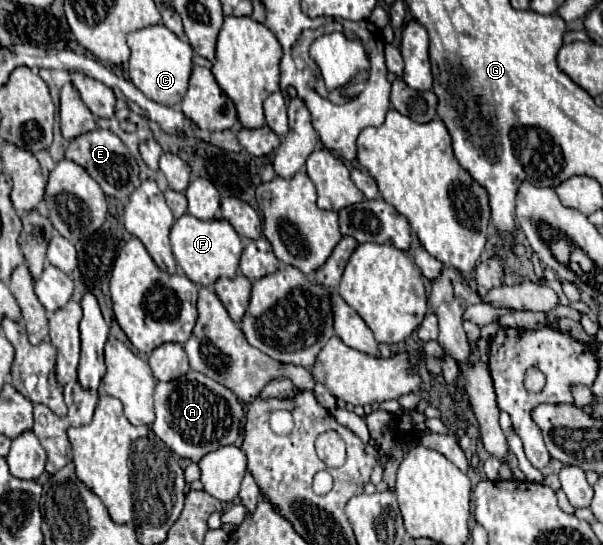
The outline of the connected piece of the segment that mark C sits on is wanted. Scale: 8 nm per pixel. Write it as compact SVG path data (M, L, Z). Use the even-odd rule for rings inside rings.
M164 24L156 26L146 26L136 32L128 34L128 46L130 46L130 66L128 74L130 80L136 88L144 92L146 98L164 104L164 106L174 106L182 102L186 88L188 88L188 78L192 74L192 56L194 50L192 46L178 38L172 30L168 30Z

